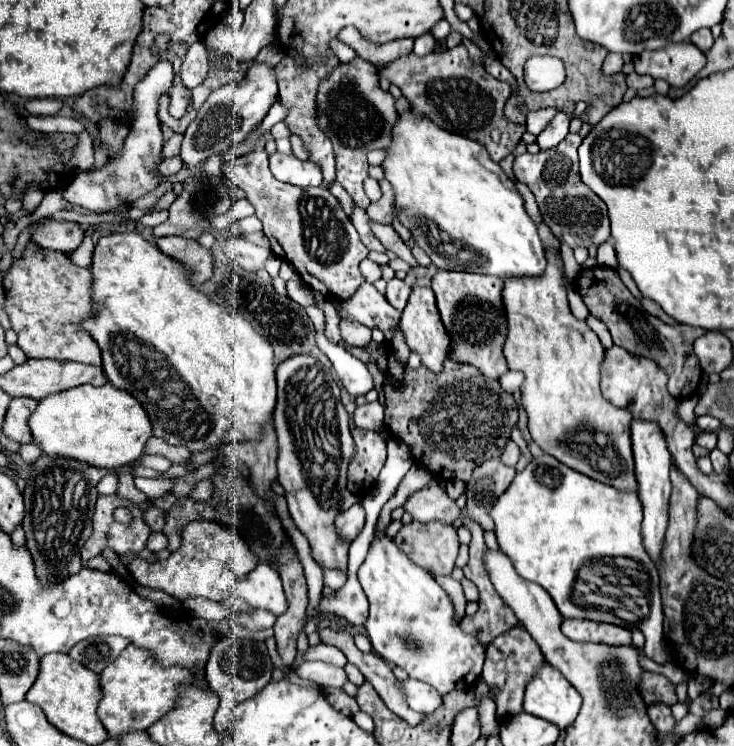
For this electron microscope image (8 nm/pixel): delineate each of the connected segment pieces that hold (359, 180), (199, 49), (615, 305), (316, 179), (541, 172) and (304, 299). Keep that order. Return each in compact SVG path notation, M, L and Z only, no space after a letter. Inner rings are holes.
M356 56L354 62L340 64L326 80L322 80L318 90L318 122L334 144L336 180L362 208L368 208L370 204L370 198L364 192L364 180L370 176L366 154L374 148L388 148L392 140L392 128L398 122L394 98L380 90L374 70L374 64Z
M202 42L192 44L182 64L182 74L180 74L182 84L188 88L196 88L198 84L204 82L206 74L208 74L208 52Z
M606 266L582 270L580 276L576 278L576 292L582 296L590 314L608 326L616 346L626 348L634 356L650 358L660 368L666 370L666 374L670 378L668 392L674 398L682 400L682 398L690 398L696 394L700 380L702 380L702 370L694 356L692 344L698 336L704 334L700 328L690 330L688 326L672 326L672 324L664 324L660 318L654 318L652 314L648 314L642 308L640 300L634 298L630 294L630 290L622 284L618 272L612 268L606 268ZM686 368L692 368L692 372L686 374Z
M274 152L270 156L270 170L276 180L288 182L300 188L322 184L322 168L318 168L318 164L314 164L312 160L300 160L294 154L286 156L286 154Z
M570 132L556 148L542 150L538 154L520 154L514 160L514 176L524 182L540 206L542 218L552 234L564 240L568 246L590 246L602 244L610 238L610 220L606 204L582 184L578 174L578 146L582 144L580 132Z
M288 281L286 284L288 296L303 307L315 305L311 290L297 281Z

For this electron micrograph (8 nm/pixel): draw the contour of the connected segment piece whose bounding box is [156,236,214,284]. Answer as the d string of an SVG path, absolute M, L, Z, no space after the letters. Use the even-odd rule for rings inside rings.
M164 236L164 238L156 240L156 246L164 254L190 266L194 270L194 276L192 276L194 284L202 284L212 278L214 254L212 254L212 250L206 250L204 246L200 246L196 240L186 240L186 238L178 238L178 236Z

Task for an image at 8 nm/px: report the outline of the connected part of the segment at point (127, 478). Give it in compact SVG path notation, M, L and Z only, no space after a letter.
M120 474L118 496L128 498L128 500L132 500L132 502L136 502L136 504L140 504L140 502L150 502L150 504L152 504L152 500L150 500L148 496L144 496L144 494L134 486L134 476L132 476L132 474Z

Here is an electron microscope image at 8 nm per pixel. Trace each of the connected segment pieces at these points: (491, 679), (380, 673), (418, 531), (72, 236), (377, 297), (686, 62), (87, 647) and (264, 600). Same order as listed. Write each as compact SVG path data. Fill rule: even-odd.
M514 626L512 630L498 636L494 642L486 648L486 664L482 672L482 680L488 684L494 702L496 702L496 718L498 722L506 722L510 716L522 712L522 696L526 682L534 676L536 668L544 662L544 656L538 648L538 644L528 636L528 632L522 626Z
M332 628L320 630L320 640L340 648L344 652L344 656L348 658L348 662L354 664L364 674L364 678L374 686L378 696L384 700L384 704L396 716L400 716L408 724L418 724L424 718L422 714L408 708L408 704L400 692L398 680L392 674L392 668L376 652L368 652L368 654L360 652L348 632L340 632L340 630L332 630Z
M410 522L394 536L394 544L432 576L448 576L458 556L458 536L454 526L444 522Z
M42 218L32 224L30 238L48 250L60 250L64 254L76 250L84 238L84 230L78 222Z
M366 282L350 300L340 302L338 314L342 320L354 320L368 328L380 328L386 338L390 338L390 328L400 320L400 312L392 308L372 284Z
M666 44L662 50L642 52L634 56L634 66L638 74L650 74L652 78L666 80L670 86L682 88L690 82L706 64L704 52L694 44Z
M98 636L78 642L70 650L70 658L80 662L82 666L90 668L92 672L100 674L110 662L118 658L118 654L130 644L130 640L122 636Z
M258 564L242 580L238 580L238 584L234 586L234 594L248 602L252 608L264 608L274 614L286 610L280 574L268 564Z

